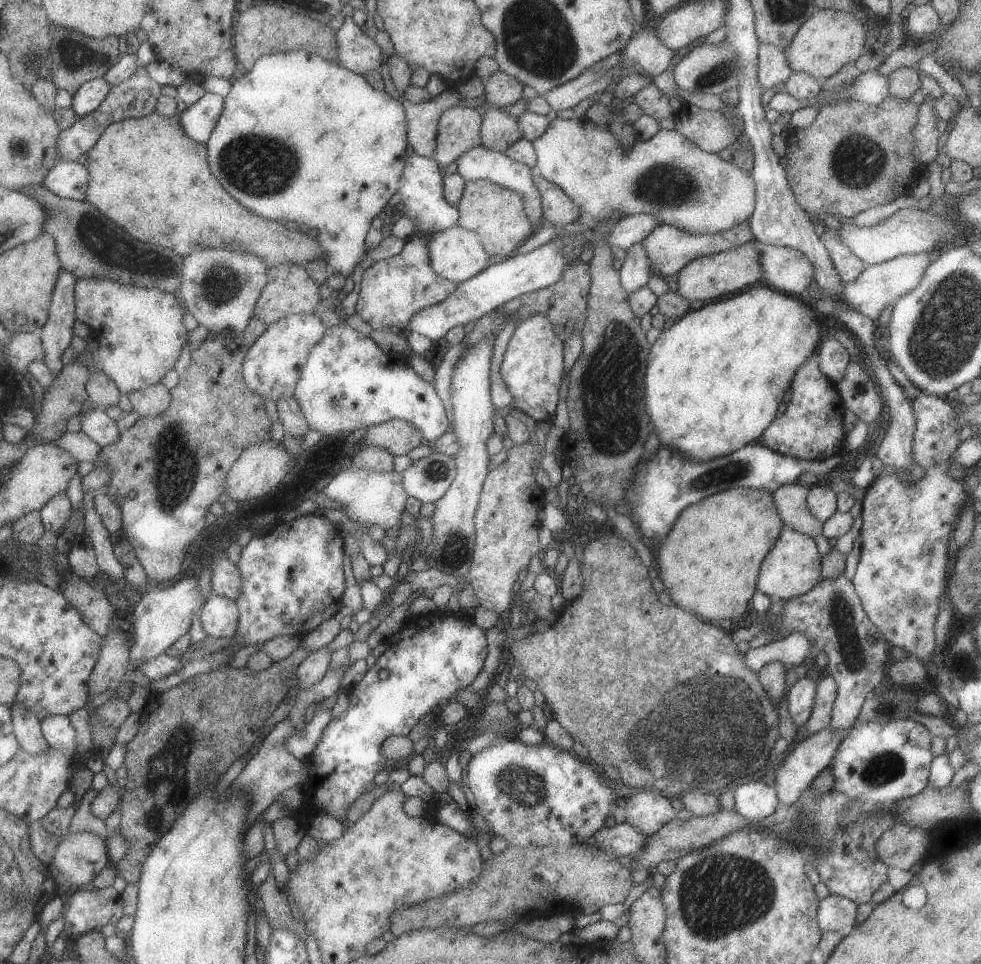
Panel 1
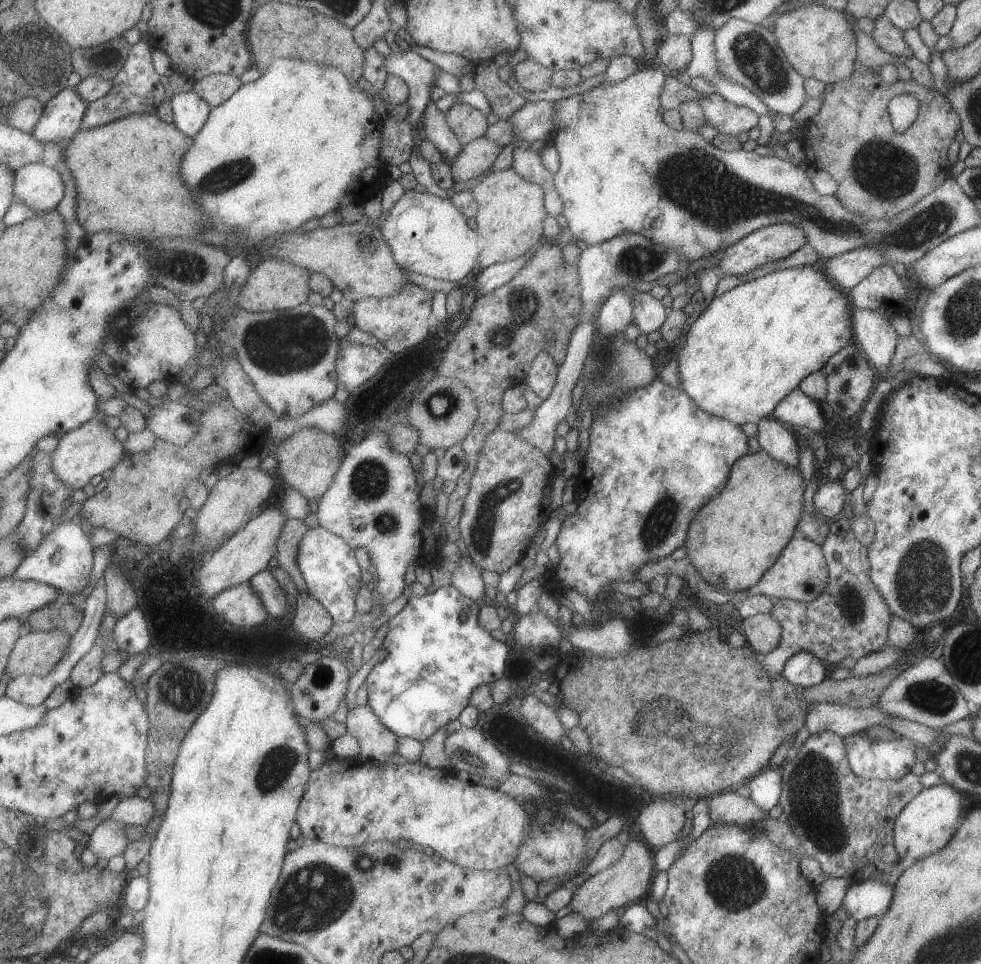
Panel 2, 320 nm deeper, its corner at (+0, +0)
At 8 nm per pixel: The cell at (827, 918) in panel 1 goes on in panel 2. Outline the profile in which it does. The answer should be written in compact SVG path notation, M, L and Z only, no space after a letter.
M867 879L849 885L845 896L842 898L842 905L855 921L868 919L869 917L880 919L887 912L893 893L891 882Z

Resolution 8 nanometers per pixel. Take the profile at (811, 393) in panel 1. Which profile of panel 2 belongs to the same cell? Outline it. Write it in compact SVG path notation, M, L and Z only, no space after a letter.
M793 389L786 394L775 405L771 416L788 427L801 426L816 433L823 430L825 424L818 402L803 394L799 389Z

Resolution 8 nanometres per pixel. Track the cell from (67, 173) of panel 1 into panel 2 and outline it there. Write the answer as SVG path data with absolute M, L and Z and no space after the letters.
M31 163L13 171L12 194L35 215L55 209L63 198L64 186L55 168Z

